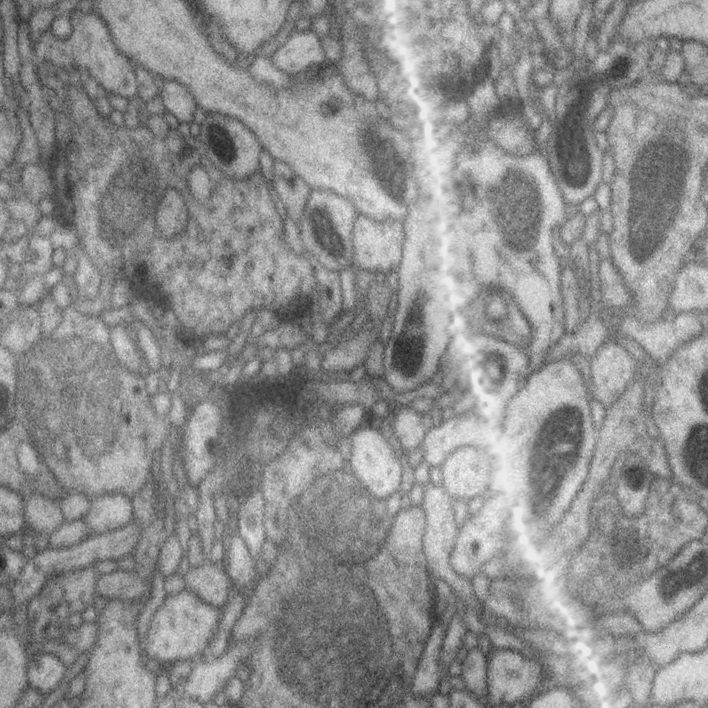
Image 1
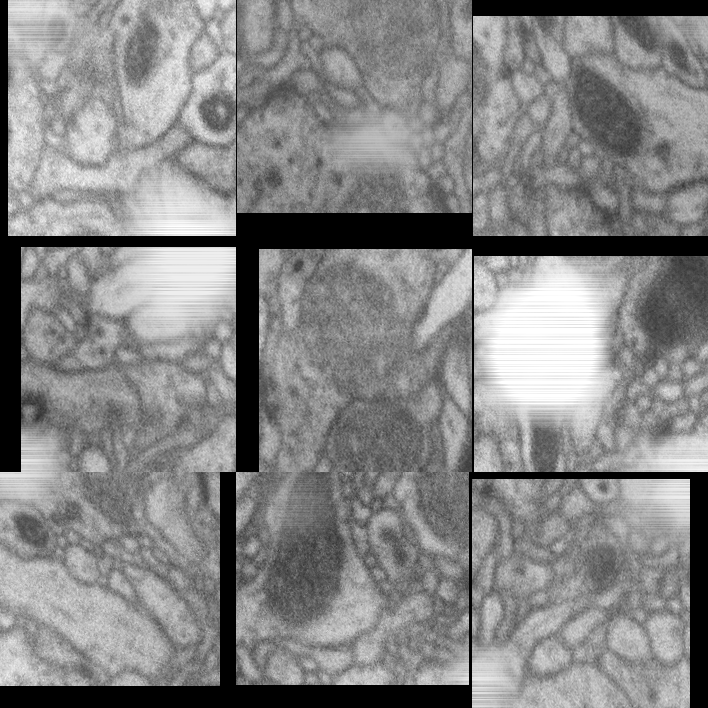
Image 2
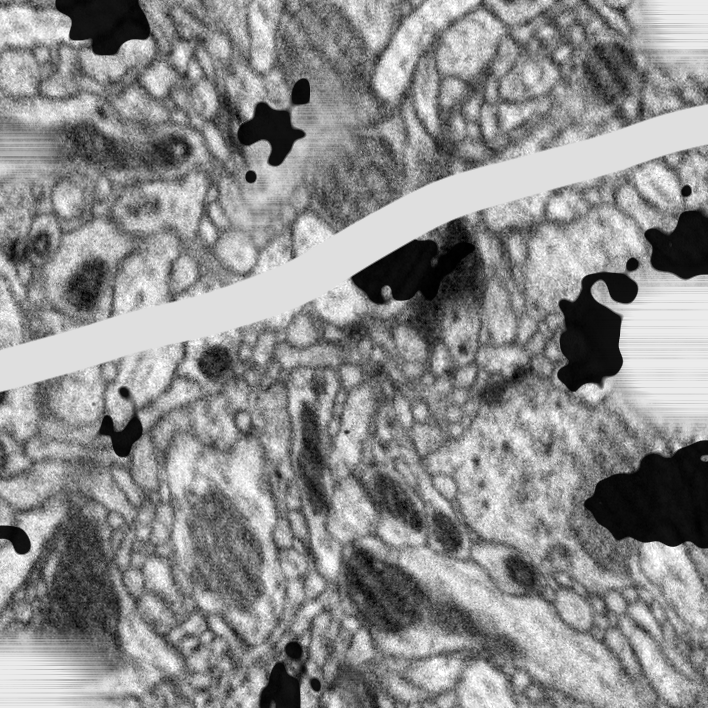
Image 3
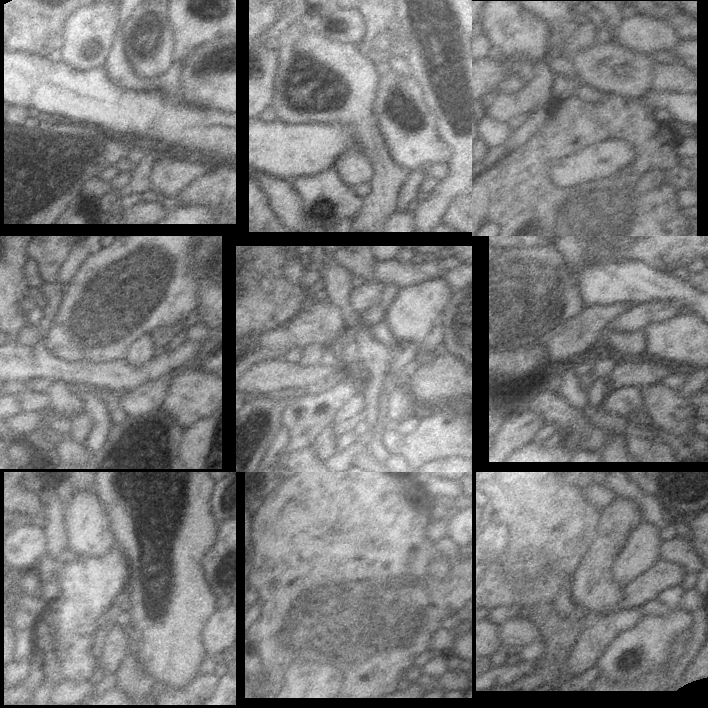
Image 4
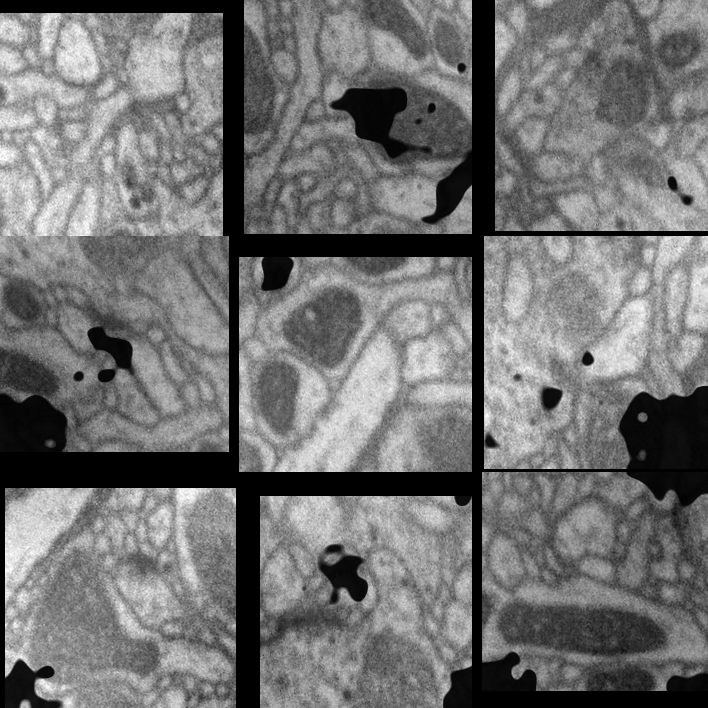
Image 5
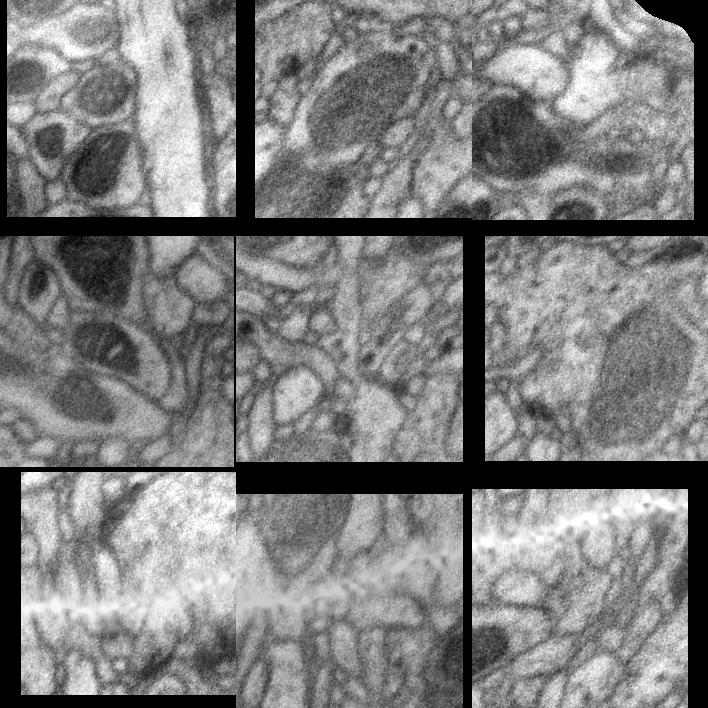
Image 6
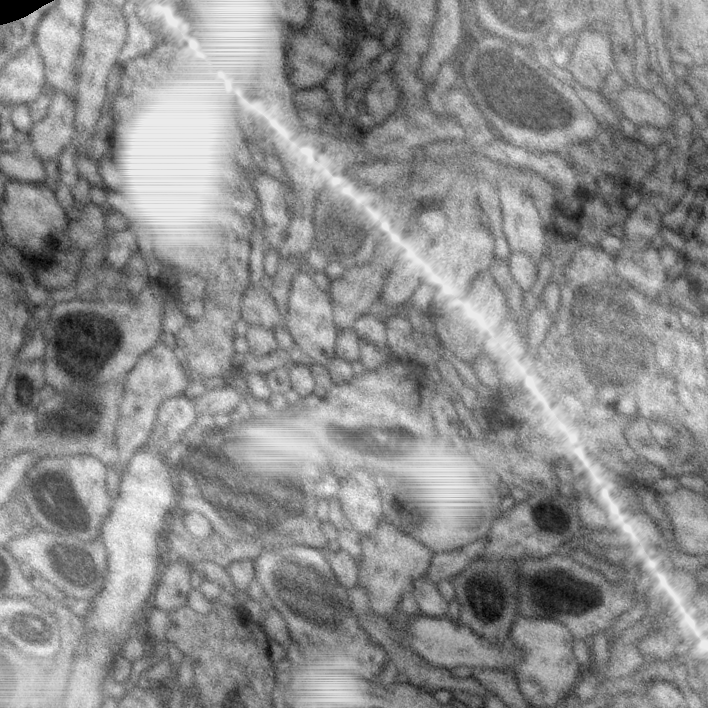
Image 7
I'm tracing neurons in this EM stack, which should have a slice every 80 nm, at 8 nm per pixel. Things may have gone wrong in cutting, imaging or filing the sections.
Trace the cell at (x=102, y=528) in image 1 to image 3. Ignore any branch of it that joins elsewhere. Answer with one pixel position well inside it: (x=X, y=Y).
(x=564, y=206)

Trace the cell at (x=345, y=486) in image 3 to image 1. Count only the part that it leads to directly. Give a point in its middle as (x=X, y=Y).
(x=378, y=248)

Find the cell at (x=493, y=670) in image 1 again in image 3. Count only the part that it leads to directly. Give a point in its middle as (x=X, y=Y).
(x=106, y=60)

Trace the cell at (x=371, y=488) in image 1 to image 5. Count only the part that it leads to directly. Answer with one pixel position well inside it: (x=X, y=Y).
(x=76, y=62)

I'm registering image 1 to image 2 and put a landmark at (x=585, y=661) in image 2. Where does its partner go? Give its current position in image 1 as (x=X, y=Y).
(x=84, y=494)

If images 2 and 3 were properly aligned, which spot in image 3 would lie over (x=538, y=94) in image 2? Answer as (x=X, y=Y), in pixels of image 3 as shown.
(x=308, y=571)

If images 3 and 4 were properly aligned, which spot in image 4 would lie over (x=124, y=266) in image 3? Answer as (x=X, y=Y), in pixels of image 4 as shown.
(x=346, y=116)

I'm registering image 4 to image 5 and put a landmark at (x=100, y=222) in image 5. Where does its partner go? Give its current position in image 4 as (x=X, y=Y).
(x=268, y=393)

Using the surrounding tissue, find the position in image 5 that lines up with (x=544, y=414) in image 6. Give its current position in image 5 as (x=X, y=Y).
(x=324, y=627)

